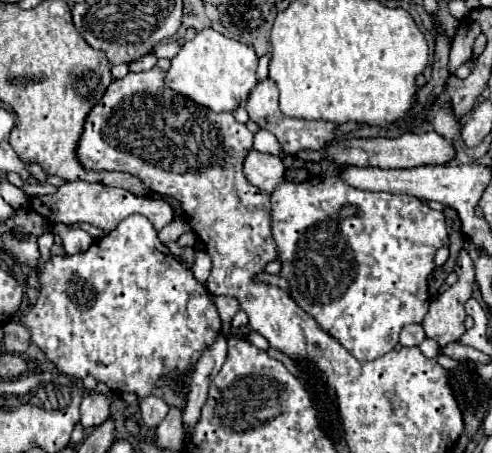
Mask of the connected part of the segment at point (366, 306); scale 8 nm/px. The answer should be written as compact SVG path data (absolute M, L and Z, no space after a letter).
M310 177L308 181L302 183L282 183L276 187L272 193L272 235L278 247L278 259L282 263L280 277L284 277L290 283L290 297L300 305L310 317L316 319L316 323L330 335L334 337L344 349L348 349L356 359L360 361L374 361L394 349L398 345L398 335L404 325L410 323L422 323L426 311L428 311L428 275L434 271L434 253L448 245L448 231L446 231L446 221L442 211L430 209L426 203L412 195L394 195L394 193L374 193L374 191L362 191L362 189L352 189L350 185L344 185L338 177Z

